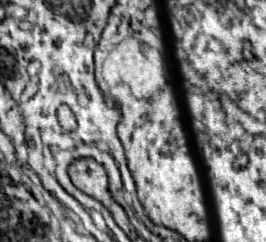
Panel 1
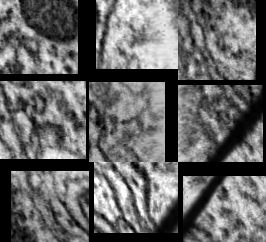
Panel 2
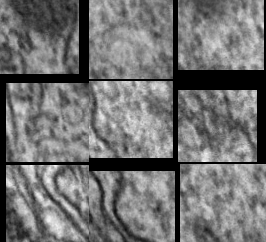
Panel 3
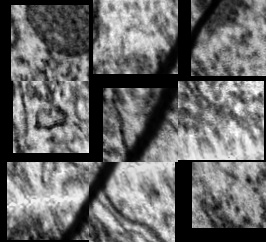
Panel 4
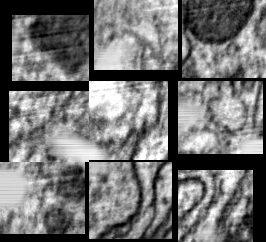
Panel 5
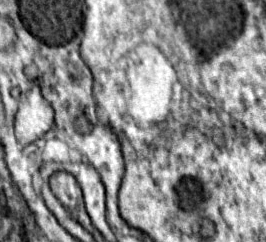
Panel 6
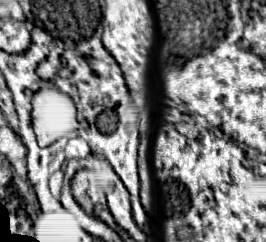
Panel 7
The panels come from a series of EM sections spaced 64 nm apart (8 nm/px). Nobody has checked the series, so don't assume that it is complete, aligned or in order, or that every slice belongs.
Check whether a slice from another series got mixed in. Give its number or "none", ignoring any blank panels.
none

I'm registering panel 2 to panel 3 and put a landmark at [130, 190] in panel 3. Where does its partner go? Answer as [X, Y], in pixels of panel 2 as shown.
[160, 192]

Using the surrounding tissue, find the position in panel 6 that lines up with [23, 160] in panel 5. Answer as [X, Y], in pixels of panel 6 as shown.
[251, 150]

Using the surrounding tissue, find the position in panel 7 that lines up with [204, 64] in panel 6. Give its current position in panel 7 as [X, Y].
[177, 66]

